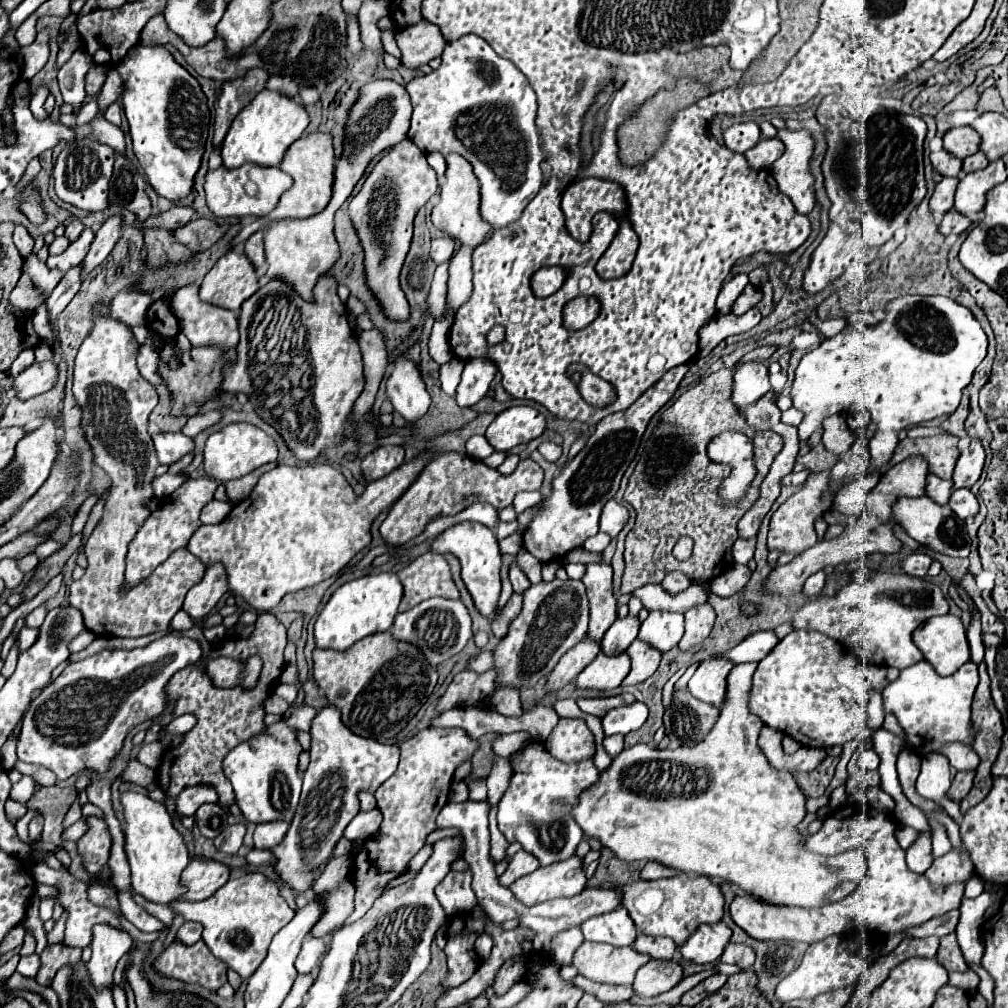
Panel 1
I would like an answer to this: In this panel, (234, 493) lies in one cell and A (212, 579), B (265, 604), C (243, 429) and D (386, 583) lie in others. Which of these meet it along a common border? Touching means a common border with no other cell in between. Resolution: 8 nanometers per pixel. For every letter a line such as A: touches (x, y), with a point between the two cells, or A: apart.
A: apart
B: touches (255, 484)
C: touches (250, 471)
D: apart

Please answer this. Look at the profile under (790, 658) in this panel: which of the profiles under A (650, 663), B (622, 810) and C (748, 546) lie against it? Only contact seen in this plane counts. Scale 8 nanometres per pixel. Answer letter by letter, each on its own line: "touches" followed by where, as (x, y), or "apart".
A: apart
B: touches (749, 698)
C: apart

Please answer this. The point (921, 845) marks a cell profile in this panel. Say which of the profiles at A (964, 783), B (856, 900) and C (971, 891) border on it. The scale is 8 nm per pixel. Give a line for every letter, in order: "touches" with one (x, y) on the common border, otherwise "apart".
A: apart
B: touches (908, 867)
C: apart

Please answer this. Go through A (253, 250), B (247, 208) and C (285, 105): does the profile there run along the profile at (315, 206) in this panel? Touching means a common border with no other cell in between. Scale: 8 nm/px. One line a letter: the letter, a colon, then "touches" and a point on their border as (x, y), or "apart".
A: touches (252, 234)
B: touches (278, 199)
C: touches (288, 148)

